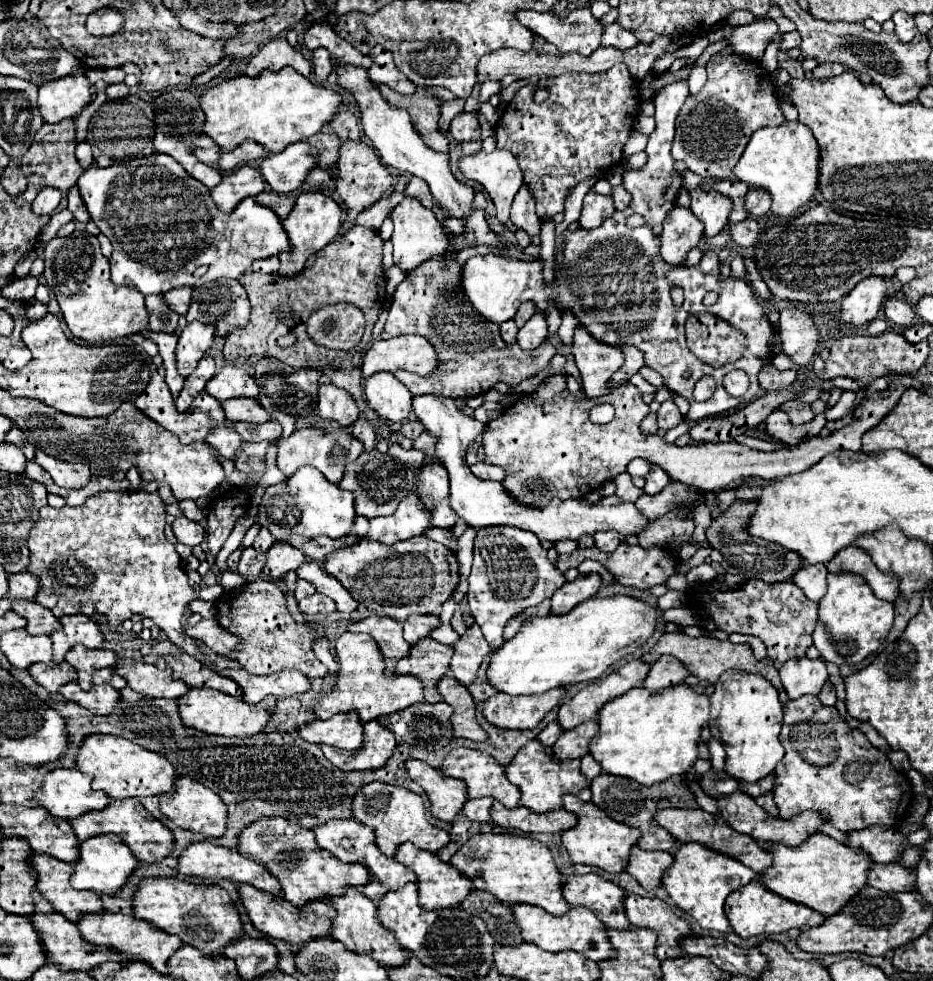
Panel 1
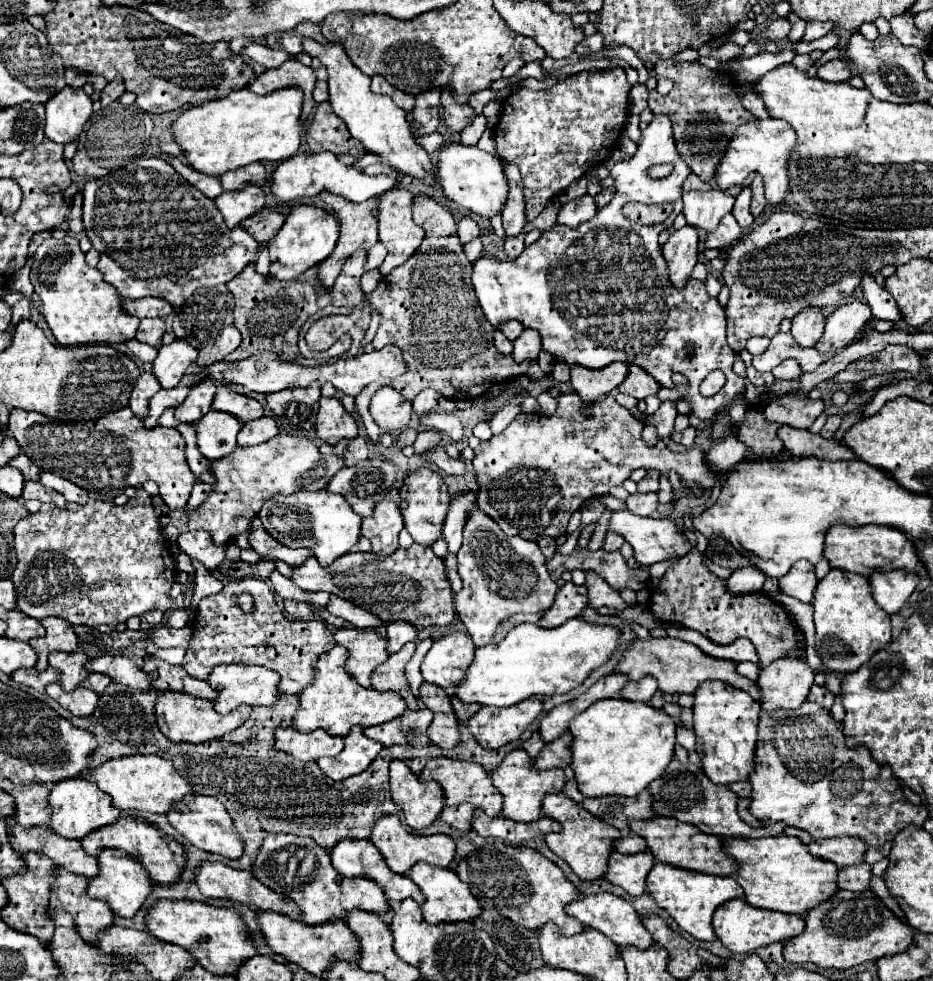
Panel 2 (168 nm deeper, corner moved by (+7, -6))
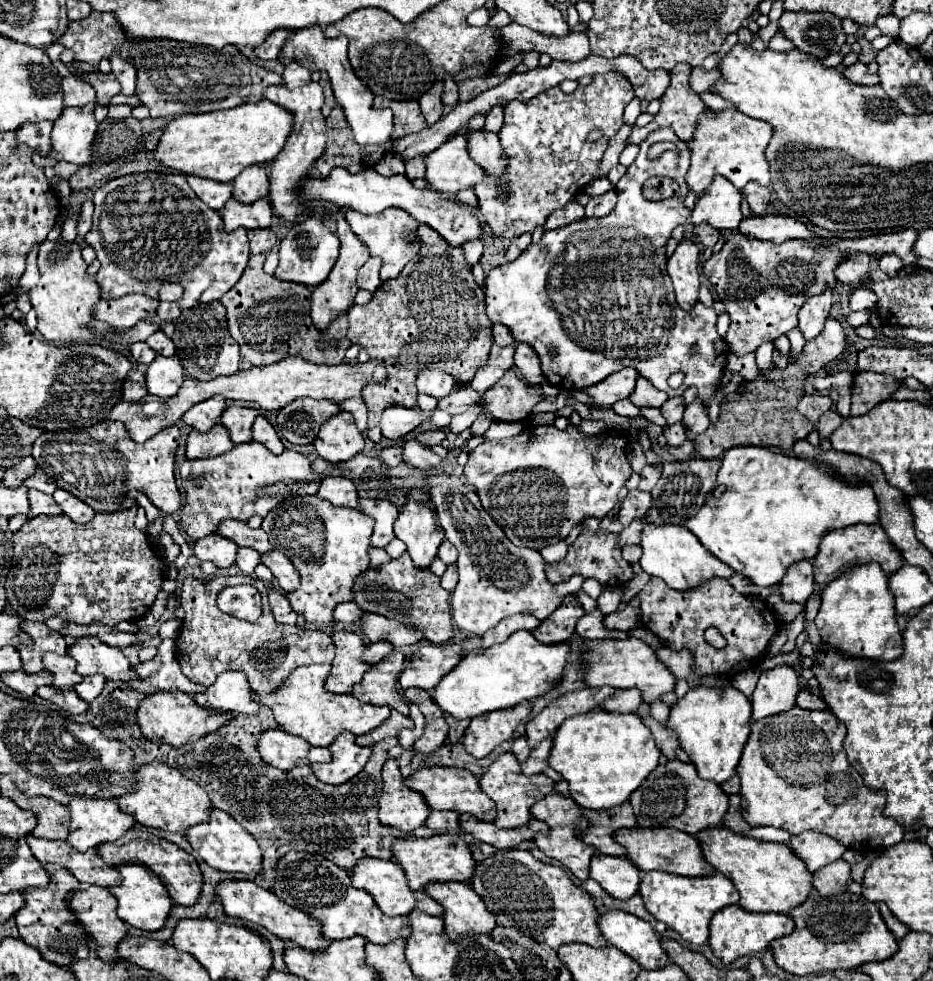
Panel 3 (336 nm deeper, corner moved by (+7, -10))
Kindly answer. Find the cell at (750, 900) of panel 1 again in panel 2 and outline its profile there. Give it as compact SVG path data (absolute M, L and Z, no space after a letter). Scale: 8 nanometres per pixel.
M742 898L740 900L728 900L714 912L714 932L718 940L730 950L730 952L752 952L760 946L768 946L772 942L784 942L786 938L794 938L802 934L804 930L804 918L796 914L782 914L772 910L762 910L748 906Z

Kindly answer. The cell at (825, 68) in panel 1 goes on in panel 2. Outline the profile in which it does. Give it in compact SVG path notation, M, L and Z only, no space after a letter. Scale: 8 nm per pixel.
M836 58L836 60L820 66L818 76L826 82L848 82L852 78L852 68L848 66L848 62L844 58Z

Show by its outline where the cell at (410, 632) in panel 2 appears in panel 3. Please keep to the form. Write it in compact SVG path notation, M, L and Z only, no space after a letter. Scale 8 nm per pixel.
M374 642L374 644L368 644L368 648L366 648L366 662L376 664L382 658L386 658L392 650L394 650L394 646L390 642Z

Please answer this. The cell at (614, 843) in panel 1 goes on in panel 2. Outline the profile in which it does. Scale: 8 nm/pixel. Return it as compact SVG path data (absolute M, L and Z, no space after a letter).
M550 794L542 800L542 812L544 816L554 818L556 822L560 822L562 830L558 834L546 834L544 840L548 844L548 848L560 856L562 860L568 862L568 866L574 870L576 876L580 876L582 880L596 880L602 878L606 872L606 864L608 864L608 856L612 852L614 840L620 838L618 830L608 826L606 822L602 822L600 818L594 818L590 812L586 812L578 802L572 802L572 798L560 794Z

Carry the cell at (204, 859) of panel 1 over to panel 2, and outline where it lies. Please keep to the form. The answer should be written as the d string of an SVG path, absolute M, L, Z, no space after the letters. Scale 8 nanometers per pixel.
M202 862L202 866L196 870L196 884L206 898L232 900L232 902L250 906L252 910L272 910L272 912L284 914L292 920L300 920L300 916L302 916L302 910L298 910L296 902L292 902L290 898L284 898L282 894L278 894L270 888L264 888L248 870L234 870L230 866L224 866L222 862Z

